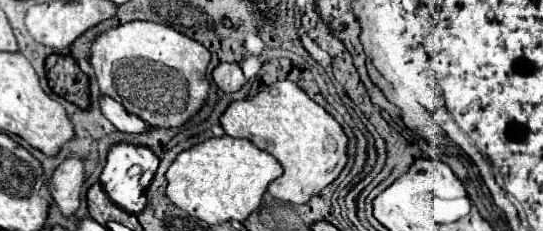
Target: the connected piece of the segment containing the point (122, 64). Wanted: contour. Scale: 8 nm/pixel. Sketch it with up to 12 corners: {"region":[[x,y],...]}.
{"region":[[160,24],[92,42],[100,92],[152,128],[208,98],[210,52]]}

